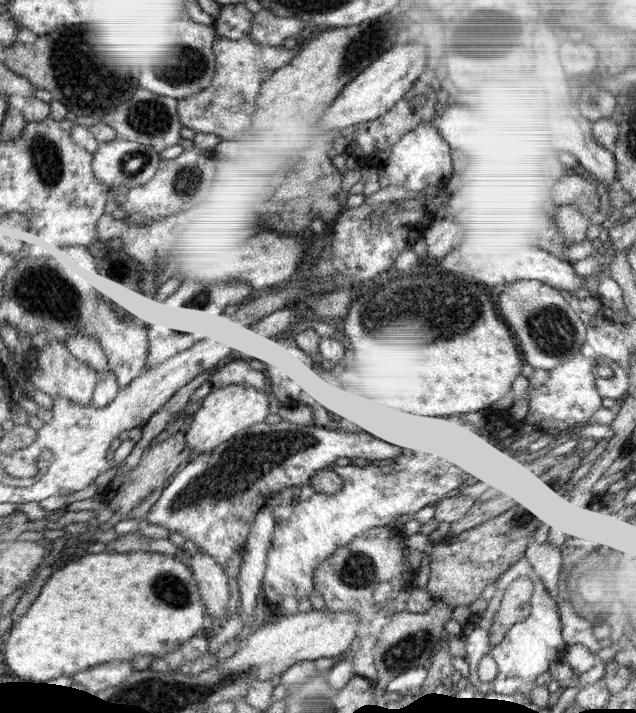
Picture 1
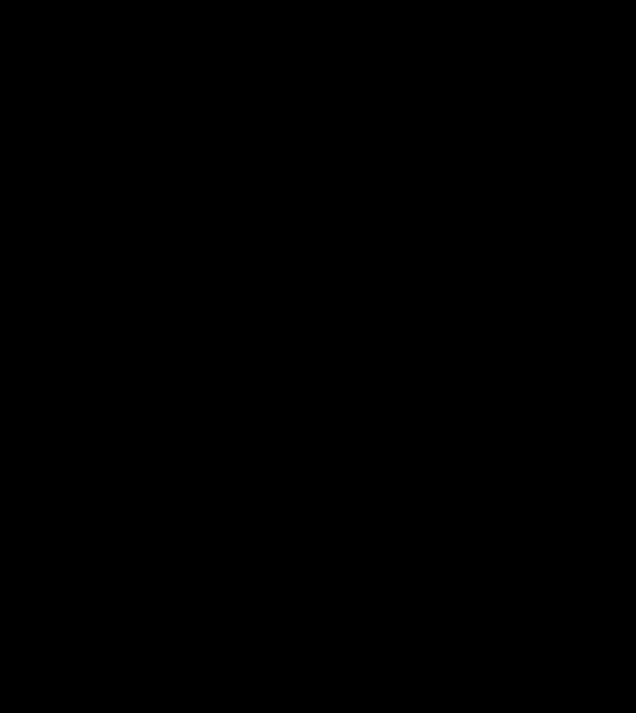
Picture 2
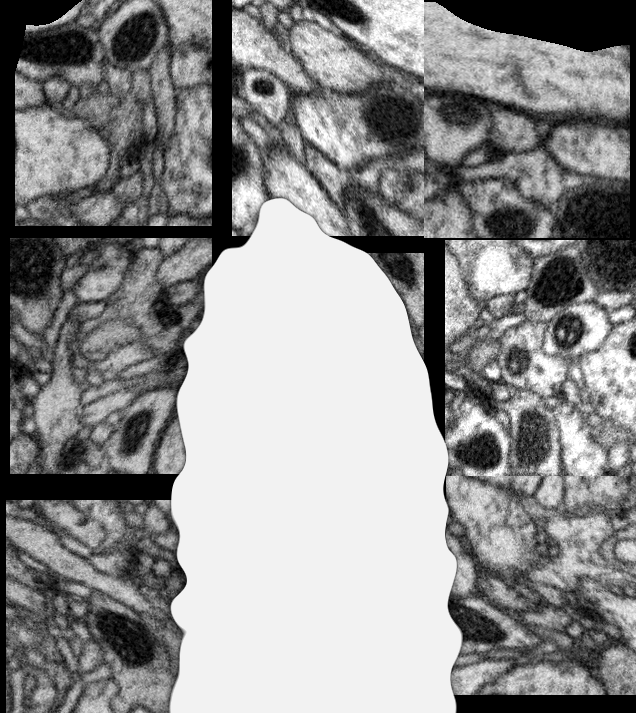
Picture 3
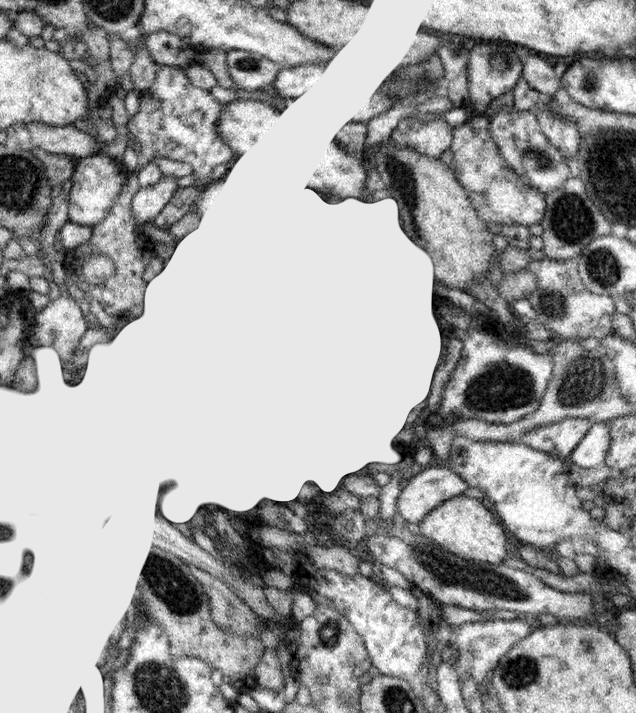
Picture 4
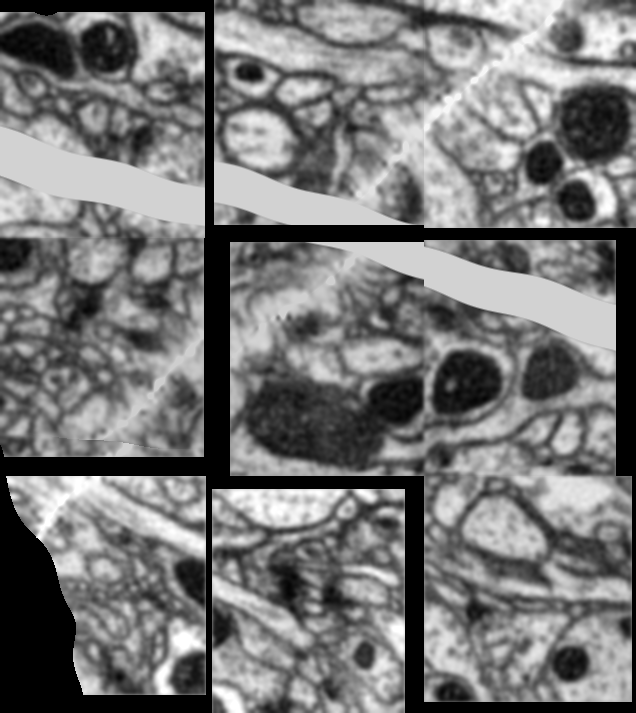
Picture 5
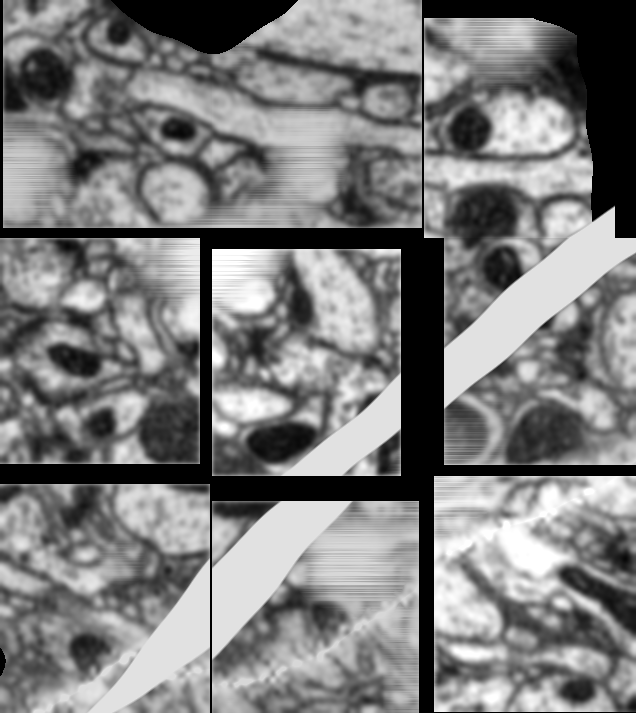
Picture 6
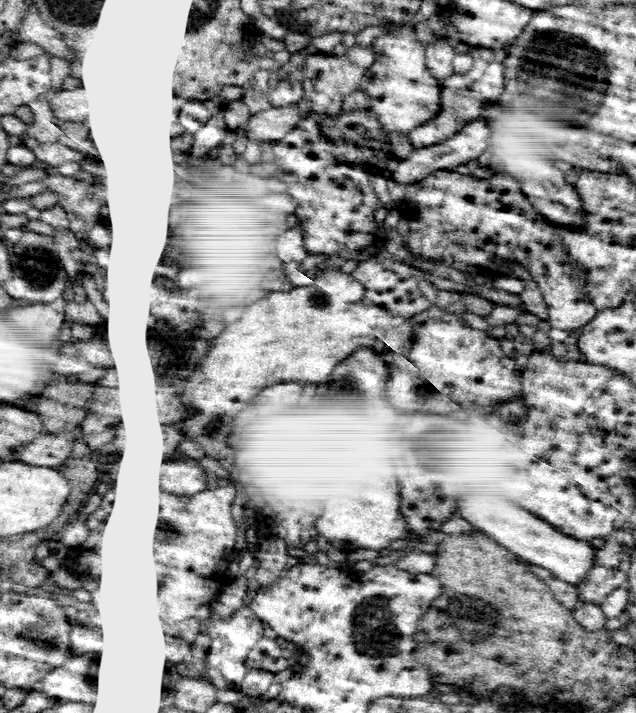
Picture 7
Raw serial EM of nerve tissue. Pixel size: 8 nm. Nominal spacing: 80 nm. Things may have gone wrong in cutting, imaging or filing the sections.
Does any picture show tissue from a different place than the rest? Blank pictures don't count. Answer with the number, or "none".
7

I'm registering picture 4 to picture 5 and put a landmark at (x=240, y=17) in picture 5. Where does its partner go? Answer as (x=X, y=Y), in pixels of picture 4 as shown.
(x=244, y=9)

